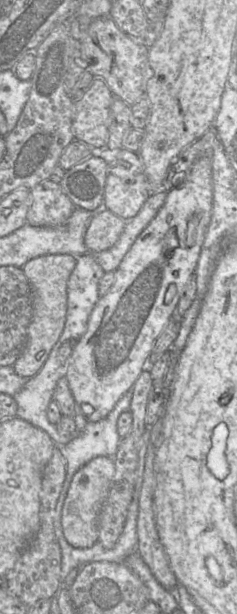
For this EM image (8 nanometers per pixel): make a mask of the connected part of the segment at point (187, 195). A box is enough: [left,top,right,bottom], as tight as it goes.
[65,158,213,431]

